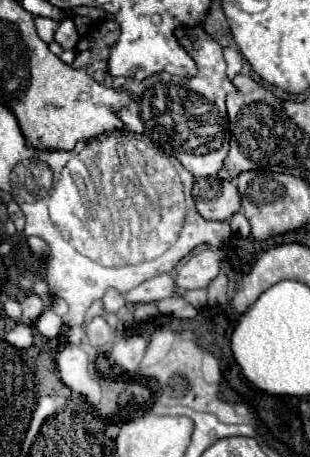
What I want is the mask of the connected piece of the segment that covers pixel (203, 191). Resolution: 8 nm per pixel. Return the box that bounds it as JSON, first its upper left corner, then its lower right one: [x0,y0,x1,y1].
[194,178,240,220]

